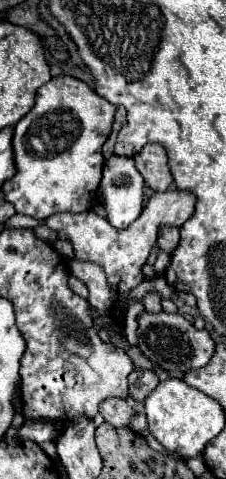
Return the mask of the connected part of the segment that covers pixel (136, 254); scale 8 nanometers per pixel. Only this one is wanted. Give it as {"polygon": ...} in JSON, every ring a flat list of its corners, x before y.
{"polygon":[[174,188,168,192,154,192,150,196,148,204,144,206,142,214,138,216,138,220,134,224,130,224,130,228,124,228,124,230,112,228,106,218,94,214,92,210,80,212,80,214,54,214,54,216,46,218,46,226,56,232,64,232,68,236,78,260,88,260,88,262,100,264,106,272,106,278,108,278,108,284,112,290,112,300,122,302,126,298,126,294,144,280,142,266,148,260,152,246,156,244,158,228,162,224,172,224,172,226,180,228,192,216,194,204,196,204,196,196,192,192,186,192,186,190,178,192]]}

